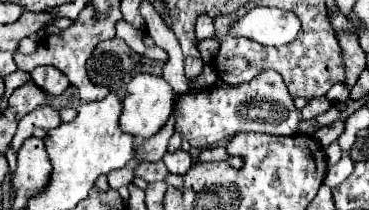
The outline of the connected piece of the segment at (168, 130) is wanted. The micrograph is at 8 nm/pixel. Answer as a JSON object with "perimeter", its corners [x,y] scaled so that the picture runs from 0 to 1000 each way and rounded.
{"perimeter":[[[461,552],[461,590],[428,629],[428,648],[412,648],[407,667],[385,667],[379,695],[369,705],[369,752],[379,771],[428,771],[450,733],[455,667],[472,638],[472,552]]]}

